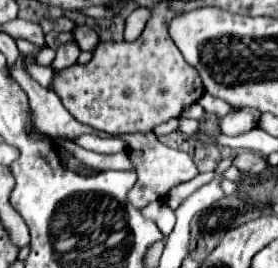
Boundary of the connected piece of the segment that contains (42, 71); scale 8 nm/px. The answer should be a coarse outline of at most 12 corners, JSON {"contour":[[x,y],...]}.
{"contour":[[26,57],[26,70],[46,89],[52,87],[54,71],[36,65],[35,57]]}

